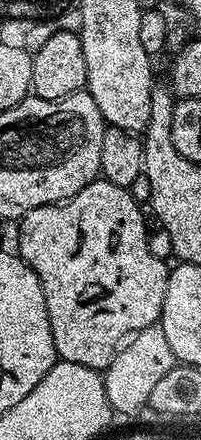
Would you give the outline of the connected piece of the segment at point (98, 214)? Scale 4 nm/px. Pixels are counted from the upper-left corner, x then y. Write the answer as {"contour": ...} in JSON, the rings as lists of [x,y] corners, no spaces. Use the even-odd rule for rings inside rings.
{"contour":[[[98,178],[69,200],[31,210],[16,225],[16,251],[43,286],[51,338],[58,357],[67,362],[104,370],[130,337],[160,321],[170,269],[149,249],[145,216],[133,194]]]}

